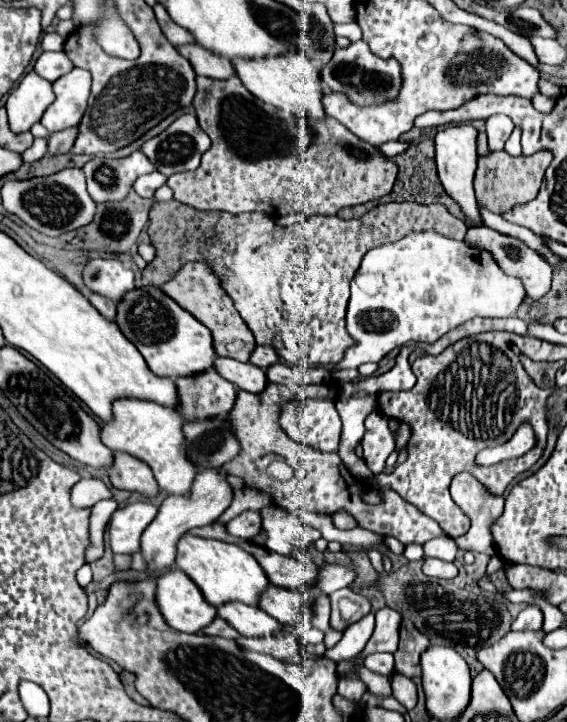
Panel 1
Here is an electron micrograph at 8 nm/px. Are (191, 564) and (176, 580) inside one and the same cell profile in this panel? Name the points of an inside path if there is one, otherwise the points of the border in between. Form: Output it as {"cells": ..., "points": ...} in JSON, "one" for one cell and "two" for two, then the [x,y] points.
{"cells":"two","points":[[175,567],[184,571],[200,588],[206,601],[217,608]]}

